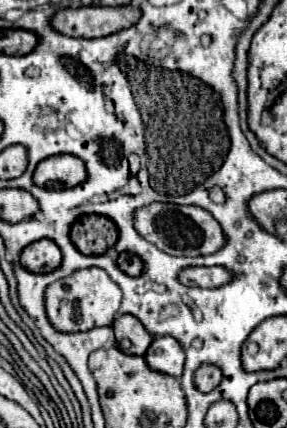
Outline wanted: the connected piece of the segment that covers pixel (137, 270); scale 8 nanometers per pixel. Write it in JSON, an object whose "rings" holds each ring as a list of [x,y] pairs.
{"rings":[[[121,252],[119,258],[117,258],[117,264],[119,268],[129,274],[129,276],[139,276],[143,272],[143,262],[139,256],[131,254],[131,252]]]}

